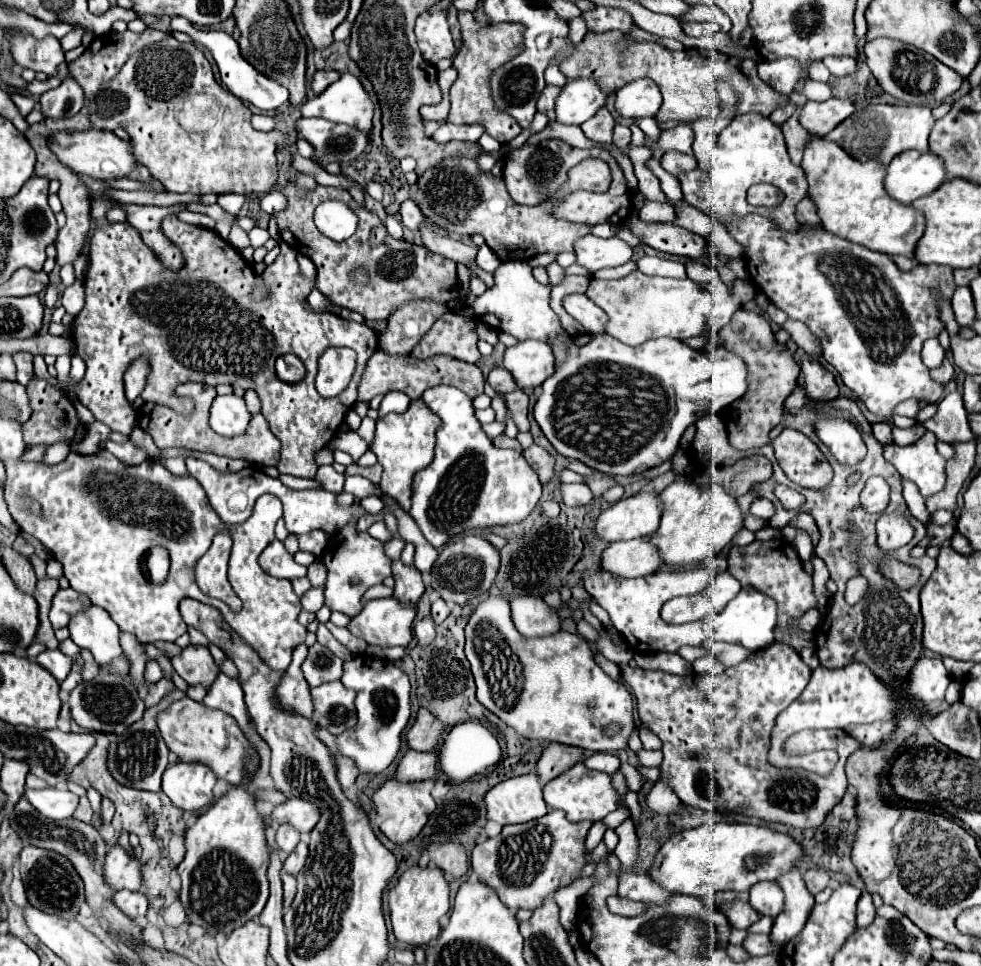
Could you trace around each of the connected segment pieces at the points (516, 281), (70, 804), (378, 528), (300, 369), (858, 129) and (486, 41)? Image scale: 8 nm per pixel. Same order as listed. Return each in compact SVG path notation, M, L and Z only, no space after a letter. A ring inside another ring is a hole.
M509 260L509 264L503 262L493 272L493 276L495 276L495 286L487 288L473 302L475 318L483 320L487 326L499 332L507 332L515 336L519 342L533 338L553 346L557 342L557 336L563 334L563 328L559 324L559 318L549 306L551 286L539 284L531 274L531 266L525 264L523 260Z
M67 782L57 784L57 786L49 786L43 788L43 790L27 788L25 796L35 806L35 810L41 812L43 816L47 816L49 820L67 820L67 818L71 818L77 804L79 804L79 796L69 792Z
M375 522L373 526L369 528L369 534L371 534L371 536L375 536L377 540L387 542L387 540L391 540L391 538L393 538L393 532L385 526L385 522ZM373 526L375 526L375 532L371 532L371 530L373 530Z
M285 354L277 358L277 376L283 382L301 382L305 378L305 366L295 354Z
M877 104L869 106L865 110L853 112L847 120L843 120L837 128L833 128L825 140L833 140L839 144L847 154L853 158L867 162L875 160L879 164L889 164L893 156L901 154L903 150L927 150L927 138L935 124L935 118L931 114L929 106L889 106L889 104Z
M459 12L461 22L461 48L453 56L453 68L457 70L457 80L451 86L451 110L447 120L453 124L481 124L485 126L485 134L493 136L501 144L513 140L521 126L517 120L503 110L499 110L491 100L491 72L495 72L499 66L513 60L515 54L519 54L523 44L523 24L479 24L473 20L470 12Z

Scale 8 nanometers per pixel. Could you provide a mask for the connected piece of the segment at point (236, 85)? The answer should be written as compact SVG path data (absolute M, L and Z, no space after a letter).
M173 17L171 18L171 28L174 31L180 31L188 34L193 42L197 45L205 46L207 50L211 50L211 56L213 56L213 60L217 62L217 66L219 66L219 74L221 74L221 80L223 80L223 84L229 88L229 92L233 94L233 96L237 96L239 100L243 100L243 102L251 102L255 108L259 108L259 110L273 110L273 108L277 108L277 104L279 104L279 88L277 88L277 82L275 80L271 80L271 78L265 78L261 72L257 72L243 56L241 56L241 52L239 52L239 46L237 46L237 42L233 40L233 36L231 34L225 34L225 32L221 32L221 30L217 30L217 32L207 32L207 30L198 30L185 18L183 17Z

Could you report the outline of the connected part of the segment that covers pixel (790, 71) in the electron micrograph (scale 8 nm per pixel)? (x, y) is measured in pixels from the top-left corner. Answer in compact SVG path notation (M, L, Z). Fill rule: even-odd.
M777 58L773 62L759 62L759 78L781 94L791 94L803 68L795 58Z

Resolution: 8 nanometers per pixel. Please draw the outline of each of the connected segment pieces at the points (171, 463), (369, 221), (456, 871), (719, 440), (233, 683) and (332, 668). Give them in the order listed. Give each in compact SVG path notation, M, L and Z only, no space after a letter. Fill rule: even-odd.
M171 458L171 460L163 460L163 464L167 466L169 472L173 472L175 476L189 476L189 470L185 466L183 458Z
M289 168L285 174L285 184L281 186L281 192L287 196L287 210L277 212L277 226L279 236L283 242L291 244L299 254L309 256L313 264L317 266L317 280L315 288L333 304L349 308L353 312L359 312L365 320L387 320L397 308L411 300L429 298L433 302L445 304L451 310L457 310L461 306L461 294L459 294L459 280L457 280L457 266L453 260L439 256L425 246L409 244L405 240L395 240L387 234L383 222L377 214L373 214L367 208L359 208L351 194L343 188L331 188L331 186L317 186L315 192L301 190L295 186L295 176L299 172L295 168ZM323 200L343 200L359 218L357 232L345 240L345 242L333 242L327 236L323 236L317 226L313 224L313 212L317 204ZM357 268L365 268L369 274L367 284L355 284L351 280L351 274Z
M455 842L431 844L427 850L429 850L431 862L443 872L449 872L453 878L459 878L469 870L469 858L461 844L455 844Z
M707 414L705 418L697 420L695 426L697 426L697 432L691 444L695 454L705 452L707 456L713 458L715 464L721 464L721 466L729 466L745 456L743 450L735 450L731 448L731 444L727 444L725 428L721 426L721 420L715 414Z
M221 672L219 678L215 680L213 688L207 692L203 704L207 708L223 710L223 712L231 714L239 722L241 728L247 726L249 714L247 714L247 706L245 706L245 700L243 700L243 690L241 690L241 684L235 678L229 678Z
M315 644L309 648L309 656L301 668L303 668L305 680L309 682L309 686L315 688L325 682L339 680L343 674L343 660L337 658L323 644Z

